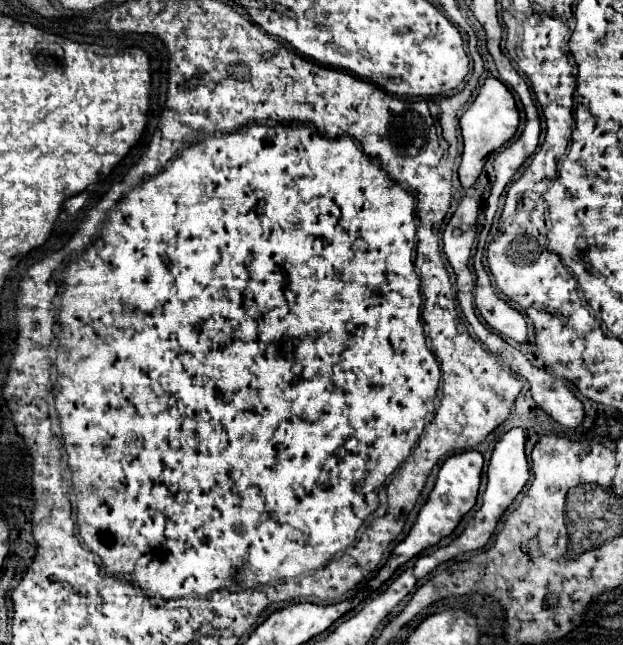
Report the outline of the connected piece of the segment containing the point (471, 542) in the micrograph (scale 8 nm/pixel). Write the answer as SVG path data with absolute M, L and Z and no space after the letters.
M512 428L494 446L494 452L492 452L492 458L490 458L490 466L488 466L488 486L486 486L486 492L484 492L484 504L482 504L482 508L474 514L474 518L468 522L466 530L456 540L452 540L444 548L436 548L430 554L418 556L416 564L414 564L414 576L420 580L420 578L428 576L438 564L448 562L448 560L456 558L458 554L472 552L472 550L478 550L478 548L486 546L488 540L490 540L490 536L496 530L498 520L502 518L502 514L506 512L506 508L516 500L516 496L522 492L524 484L528 482L528 476L530 474L528 474L528 460L526 460L526 454L524 454L524 432L520 428Z

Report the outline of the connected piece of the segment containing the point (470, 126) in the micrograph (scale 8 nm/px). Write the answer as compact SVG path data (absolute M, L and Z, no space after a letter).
M488 76L486 82L480 86L476 100L470 104L470 108L460 118L464 150L462 150L462 162L460 162L458 174L460 174L460 184L464 188L470 188L476 182L476 178L482 172L484 158L490 152L504 146L516 134L518 120L520 120L520 116L518 116L516 102L514 102L514 96L510 94L510 90L498 78Z

